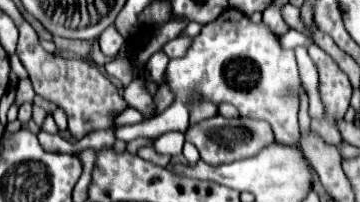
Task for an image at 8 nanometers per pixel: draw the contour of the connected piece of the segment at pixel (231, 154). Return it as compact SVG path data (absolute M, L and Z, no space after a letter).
M215 114L209 120L189 126L189 130L185 132L185 140L191 142L199 150L201 160L205 160L211 166L215 164L219 166L225 162L233 162L239 158L249 158L249 156L259 154L265 146L273 142L273 132L271 132L271 126L267 126L267 122L263 120L249 120L249 118L229 120L229 118L223 118L221 114Z

